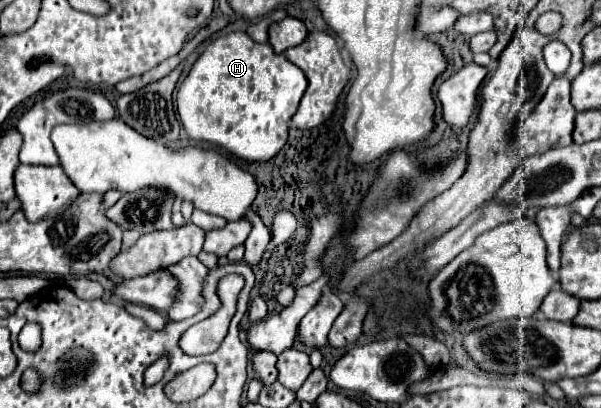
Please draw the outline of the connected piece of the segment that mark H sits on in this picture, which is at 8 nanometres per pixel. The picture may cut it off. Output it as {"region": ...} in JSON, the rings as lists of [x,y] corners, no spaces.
{"region":[[[234,31],[214,39],[196,59],[182,87],[176,107],[188,139],[210,143],[244,161],[270,161],[288,141],[288,123],[306,91],[306,75],[282,53],[274,53],[270,43],[256,43],[244,31]]]}

